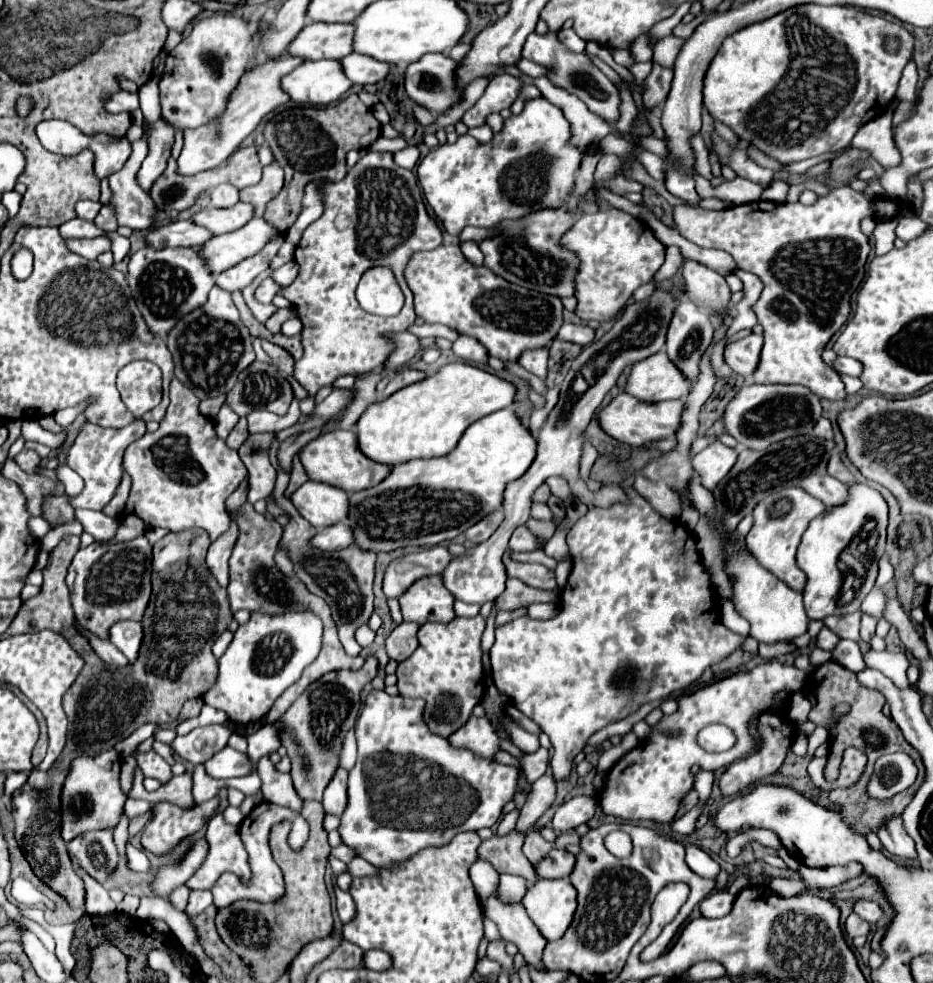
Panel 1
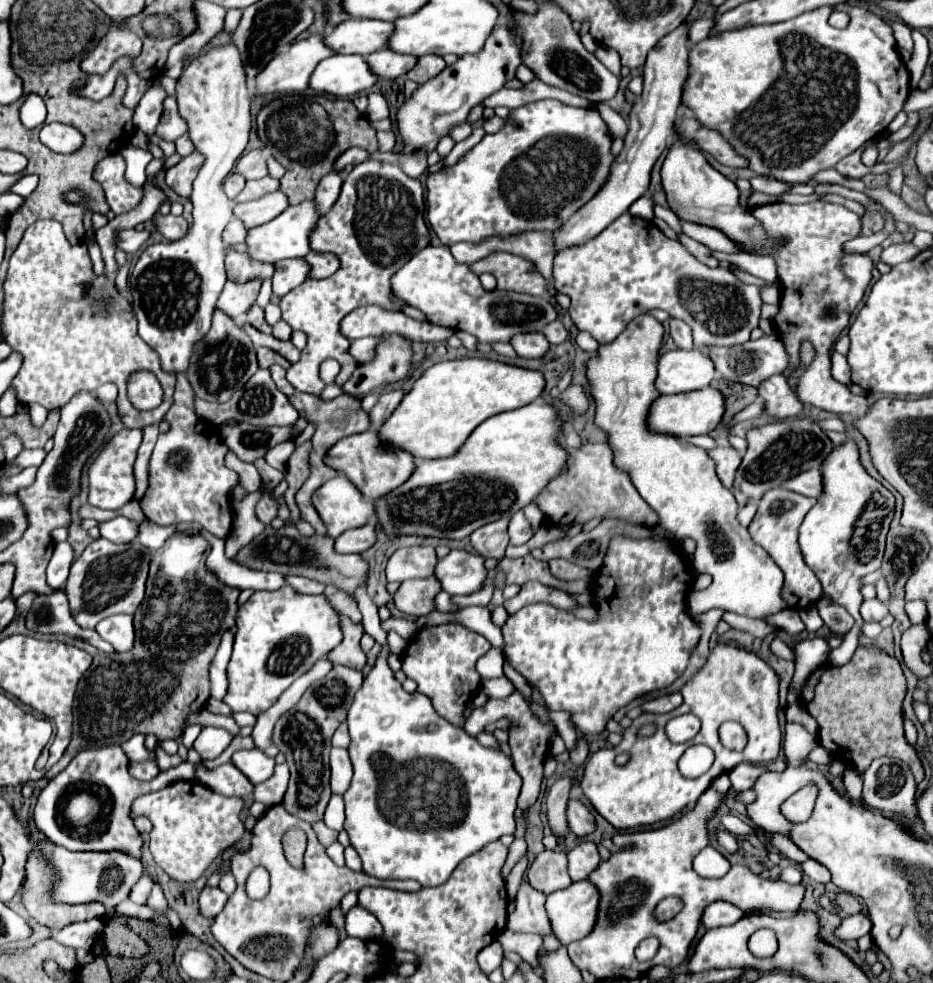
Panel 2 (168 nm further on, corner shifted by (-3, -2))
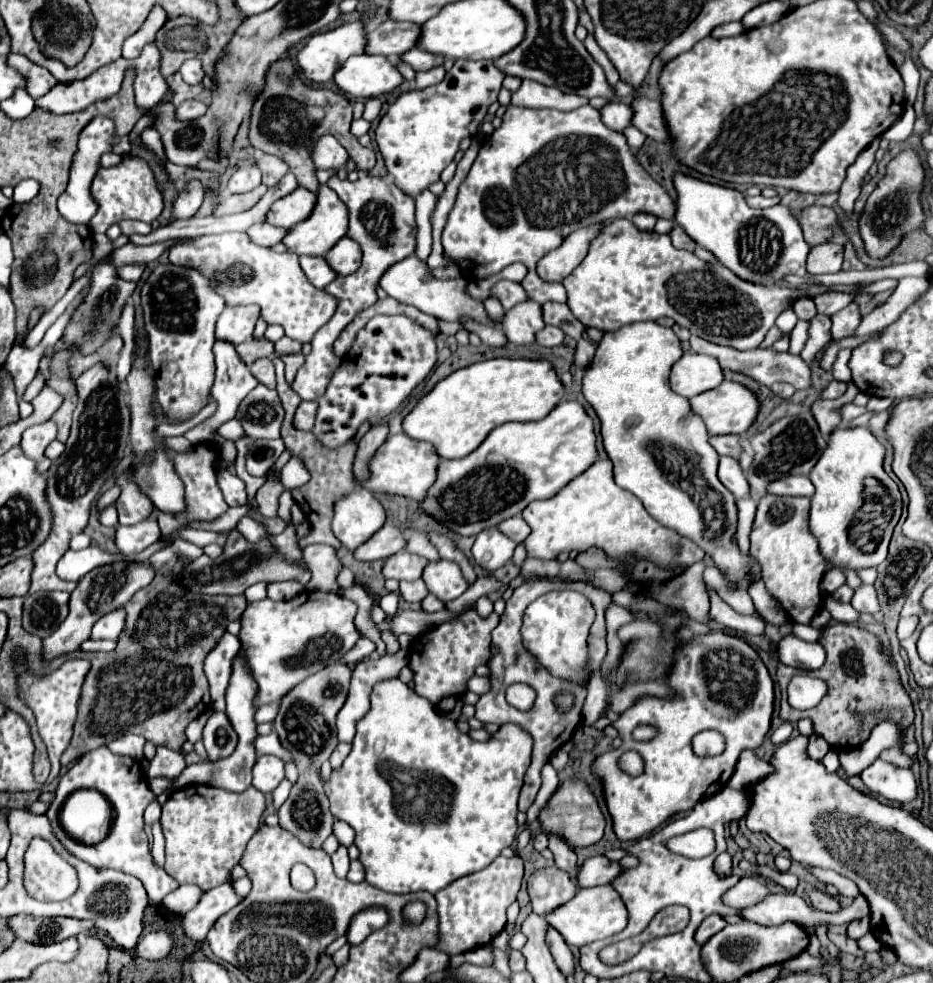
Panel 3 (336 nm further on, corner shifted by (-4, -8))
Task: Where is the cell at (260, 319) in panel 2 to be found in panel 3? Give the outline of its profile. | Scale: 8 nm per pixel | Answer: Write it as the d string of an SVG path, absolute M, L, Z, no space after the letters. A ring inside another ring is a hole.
M266 337L264 339L250 339L242 345L238 345L236 349L238 349L238 355L246 361L246 365L250 365L262 357L274 355L274 343L270 343Z

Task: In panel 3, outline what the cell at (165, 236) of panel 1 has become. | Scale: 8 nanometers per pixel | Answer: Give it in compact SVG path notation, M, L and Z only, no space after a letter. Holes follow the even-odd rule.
M256 223L248 229L248 235L252 237L252 241L256 241L258 245L266 245L266 247L272 247L272 245L278 245L282 243L282 237L286 237L290 229L282 229L282 227L276 227L276 225L270 225L270 223Z

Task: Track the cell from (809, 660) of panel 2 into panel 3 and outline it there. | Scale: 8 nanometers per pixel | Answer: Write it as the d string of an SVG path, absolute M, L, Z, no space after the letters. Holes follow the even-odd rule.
M786 635L778 641L778 657L784 665L798 669L818 669L822 667L826 653L820 643L808 643L796 635Z

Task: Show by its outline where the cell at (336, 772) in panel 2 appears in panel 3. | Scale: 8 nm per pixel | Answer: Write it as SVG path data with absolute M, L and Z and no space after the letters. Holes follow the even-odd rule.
M338 743L338 747L334 749L334 753L330 757L330 763L332 763L334 769L338 769L342 765L342 761L346 759L346 755L350 753L350 747L352 747L350 743Z

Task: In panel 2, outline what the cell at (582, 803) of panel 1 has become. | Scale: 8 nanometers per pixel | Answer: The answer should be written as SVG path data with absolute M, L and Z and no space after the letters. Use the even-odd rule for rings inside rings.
M569 801L567 813L569 813L571 833L575 833L579 837L585 837L591 831L595 831L595 817L589 813L589 809L581 801Z

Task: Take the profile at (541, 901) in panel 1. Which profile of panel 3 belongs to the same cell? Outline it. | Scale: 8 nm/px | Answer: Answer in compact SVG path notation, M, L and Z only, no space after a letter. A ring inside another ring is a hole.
M602 885L602 887L580 889L566 905L546 915L546 921L564 937L564 941L570 947L582 947L592 941L620 933L628 925L628 911L618 891L614 891L612 885Z

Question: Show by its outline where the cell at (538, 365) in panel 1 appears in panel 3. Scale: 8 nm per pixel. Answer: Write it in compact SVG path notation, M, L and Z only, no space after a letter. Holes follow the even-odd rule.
M526 299L514 305L500 321L500 327L508 341L516 345L530 345L534 343L534 333L544 327L542 319L542 305L532 299Z

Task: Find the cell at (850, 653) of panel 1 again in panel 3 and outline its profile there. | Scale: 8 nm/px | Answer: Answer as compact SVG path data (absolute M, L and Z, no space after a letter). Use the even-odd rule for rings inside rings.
M792 623L792 633L804 641L818 641L820 631L814 629L812 625L802 625L802 623Z

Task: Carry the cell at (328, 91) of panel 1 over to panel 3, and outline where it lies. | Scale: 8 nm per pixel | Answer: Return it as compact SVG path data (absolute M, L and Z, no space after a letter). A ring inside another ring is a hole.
M352 55L334 75L336 85L356 99L378 97L404 83L398 67L382 55Z

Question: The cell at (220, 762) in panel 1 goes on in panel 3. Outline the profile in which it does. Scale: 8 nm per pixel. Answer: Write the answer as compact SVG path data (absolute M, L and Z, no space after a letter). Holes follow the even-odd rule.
M260 755L254 765L252 785L262 793L272 793L284 777L286 777L286 771L284 771L284 761L280 757Z

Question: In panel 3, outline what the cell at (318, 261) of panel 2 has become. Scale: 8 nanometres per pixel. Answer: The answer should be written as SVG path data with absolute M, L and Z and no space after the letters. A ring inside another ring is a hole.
M342 237L326 253L326 259L338 275L350 275L358 269L360 261L362 261L362 247L356 241L350 241L350 237Z

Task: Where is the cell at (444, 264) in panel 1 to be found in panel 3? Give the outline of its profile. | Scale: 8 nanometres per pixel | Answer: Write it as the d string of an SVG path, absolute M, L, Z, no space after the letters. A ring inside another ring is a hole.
M416 255L406 257L406 261L394 263L380 277L380 287L390 297L394 297L394 299L398 299L398 301L402 301L406 305L414 305L414 307L418 307L420 311L424 311L424 313L428 313L432 317L438 317L438 319L444 319L444 321L458 321L460 315L468 315L468 317L472 317L472 319L476 319L476 321L480 321L484 325L496 327L496 323L492 323L486 317L482 301L466 295L466 291L464 291L466 285L468 285L468 281L464 277L458 277L458 279L452 279L452 281L440 281L440 279L430 277L426 263L422 263Z

